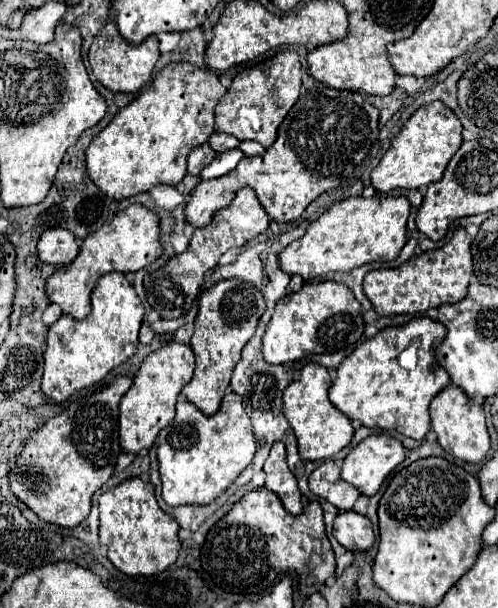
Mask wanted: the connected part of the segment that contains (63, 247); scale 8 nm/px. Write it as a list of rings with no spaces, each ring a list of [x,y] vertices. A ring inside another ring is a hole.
[[[49,229],[49,231],[45,231],[41,235],[39,243],[37,243],[37,249],[39,249],[39,259],[43,263],[59,265],[59,267],[69,265],[79,253],[77,239],[67,229]]]

